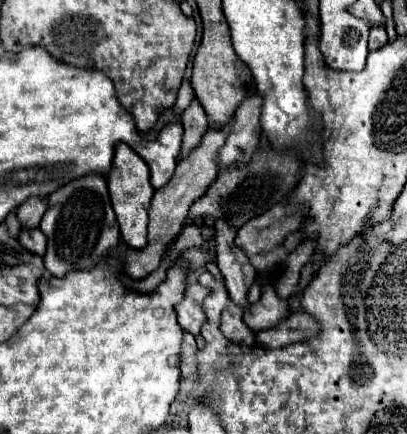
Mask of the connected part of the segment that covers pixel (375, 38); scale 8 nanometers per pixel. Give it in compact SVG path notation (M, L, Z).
M372 26L372 28L370 28L370 40L368 40L368 48L370 48L370 50L378 50L378 48L382 48L386 42L388 42L386 30L384 30L382 26Z

